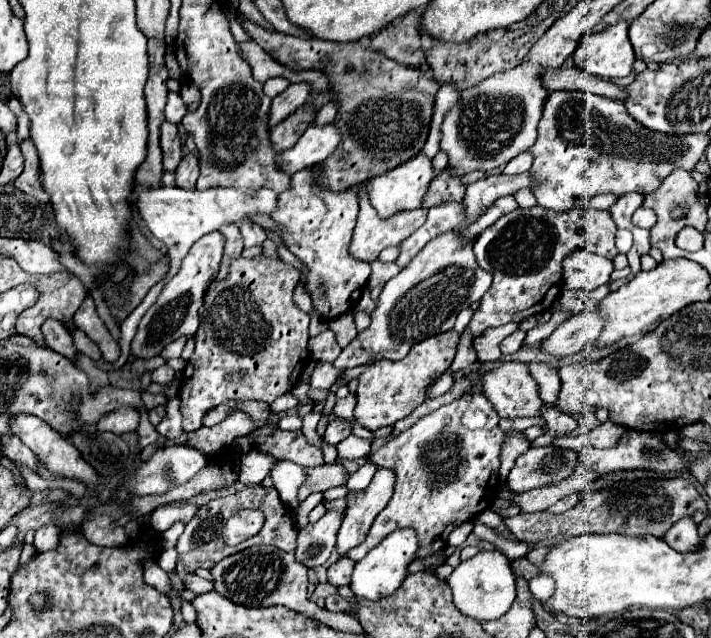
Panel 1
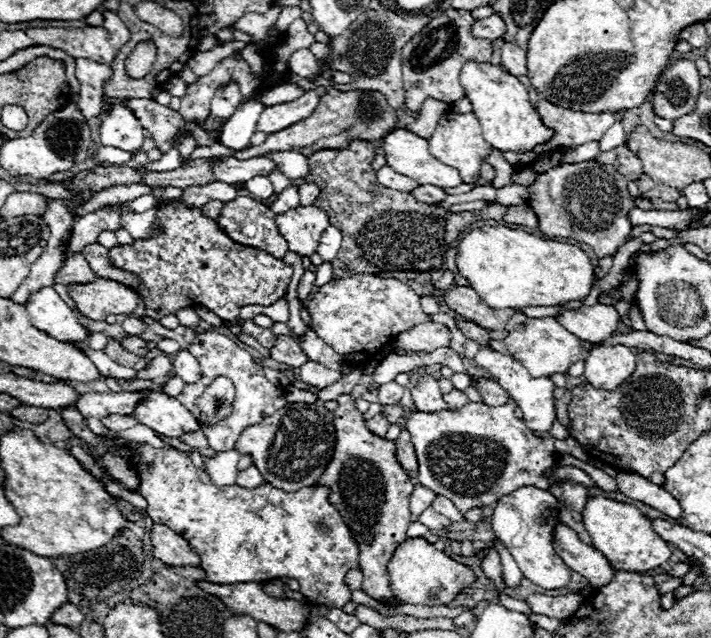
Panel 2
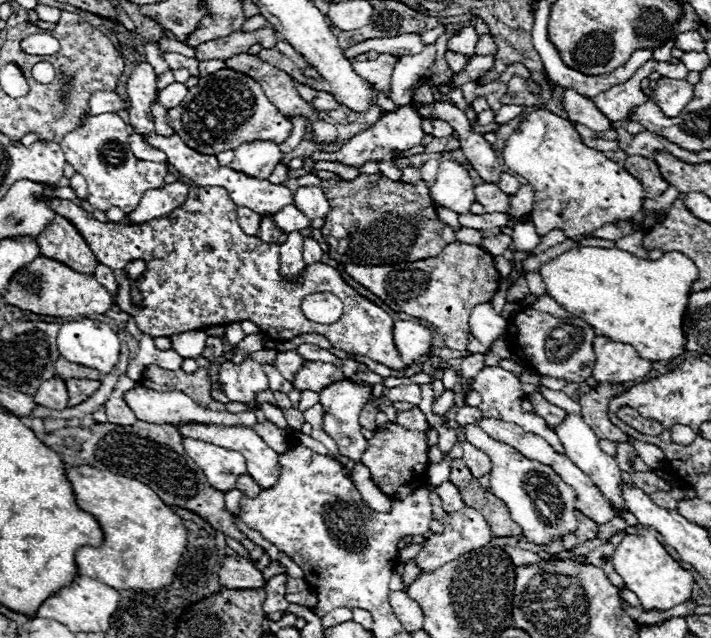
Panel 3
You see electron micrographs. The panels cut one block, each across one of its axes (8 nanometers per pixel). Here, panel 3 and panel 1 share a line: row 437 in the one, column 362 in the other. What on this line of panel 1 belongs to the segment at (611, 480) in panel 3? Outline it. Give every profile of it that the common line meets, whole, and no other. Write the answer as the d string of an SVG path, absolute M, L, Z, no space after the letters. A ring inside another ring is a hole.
M414 528L394 530L378 546L374 546L360 562L356 562L350 582L352 592L356 596L364 596L370 600L380 600L384 596L390 596L404 582L408 574L408 566L416 554L418 554L418 536L414 536Z

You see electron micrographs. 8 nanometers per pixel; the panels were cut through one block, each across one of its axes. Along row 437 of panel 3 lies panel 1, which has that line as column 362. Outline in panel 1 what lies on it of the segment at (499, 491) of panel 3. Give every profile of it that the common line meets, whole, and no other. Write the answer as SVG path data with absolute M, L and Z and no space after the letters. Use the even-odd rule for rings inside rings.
M366 462L364 466L360 466L350 478L348 478L348 488L350 490L364 490L368 484L370 484L370 480L372 480L372 476L374 476L374 472L378 470L378 466L374 466L374 462Z

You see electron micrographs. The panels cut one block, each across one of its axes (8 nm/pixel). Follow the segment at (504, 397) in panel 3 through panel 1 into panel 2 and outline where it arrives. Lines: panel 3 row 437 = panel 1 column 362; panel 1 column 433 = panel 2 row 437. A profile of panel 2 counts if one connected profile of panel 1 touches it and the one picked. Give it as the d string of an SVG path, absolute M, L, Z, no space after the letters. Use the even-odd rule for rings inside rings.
M510 398L504 406L486 406L484 402L468 402L460 410L446 410L446 412L410 412L404 418L404 428L412 436L412 444L418 456L418 470L420 470L420 484L430 488L436 494L442 494L454 500L454 506L464 514L472 508L482 508L488 504L498 502L498 498L522 484L534 484L538 488L550 488L552 484L560 482L574 482L586 488L596 488L594 480L576 466L558 466L558 452L554 448L554 438L546 434L546 440L538 432L530 432L524 420L514 416L516 402ZM546 470L554 470L554 476L544 476Z

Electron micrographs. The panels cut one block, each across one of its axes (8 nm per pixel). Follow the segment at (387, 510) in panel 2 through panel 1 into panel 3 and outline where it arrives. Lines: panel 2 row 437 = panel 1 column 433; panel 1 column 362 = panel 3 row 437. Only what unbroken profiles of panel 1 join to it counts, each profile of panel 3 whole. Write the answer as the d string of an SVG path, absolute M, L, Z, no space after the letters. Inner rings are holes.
M388 422L386 428L378 426L374 430L374 436L368 440L366 452L362 454L362 464L370 470L370 478L382 494L390 496L392 500L404 500L416 488L422 488L426 482L426 470L428 470L426 432L406 430L392 422Z

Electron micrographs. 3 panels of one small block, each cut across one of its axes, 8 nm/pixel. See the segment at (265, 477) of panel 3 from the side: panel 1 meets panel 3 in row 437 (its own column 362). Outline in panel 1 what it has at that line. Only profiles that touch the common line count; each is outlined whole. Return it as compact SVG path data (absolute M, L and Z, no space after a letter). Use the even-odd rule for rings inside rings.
M366 184L358 186L362 188L362 196L360 196L360 214L358 214L358 224L354 228L354 236L352 236L352 246L350 246L350 252L364 260L364 262L372 262L378 258L378 254L388 248L388 246L396 246L400 244L404 238L408 238L414 230L418 230L424 222L426 222L426 208L418 208L418 210L406 210L406 212L398 212L398 214L392 214L390 218L378 218L376 210L370 206L370 200L368 200L368 192L364 188Z

